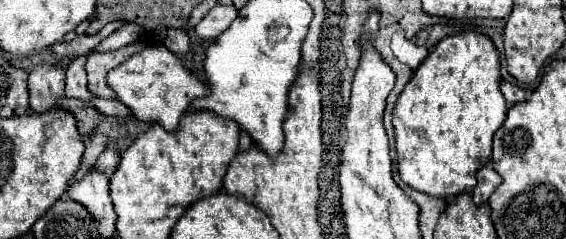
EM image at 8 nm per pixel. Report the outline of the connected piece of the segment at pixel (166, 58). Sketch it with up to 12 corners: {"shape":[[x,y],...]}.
{"shape":[[165,46],[107,74],[137,120],[177,130],[205,84]]}

